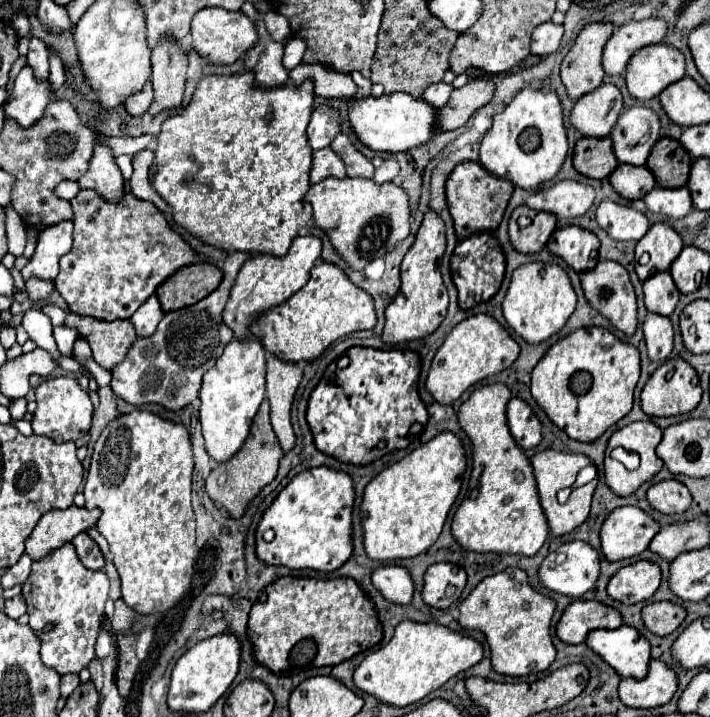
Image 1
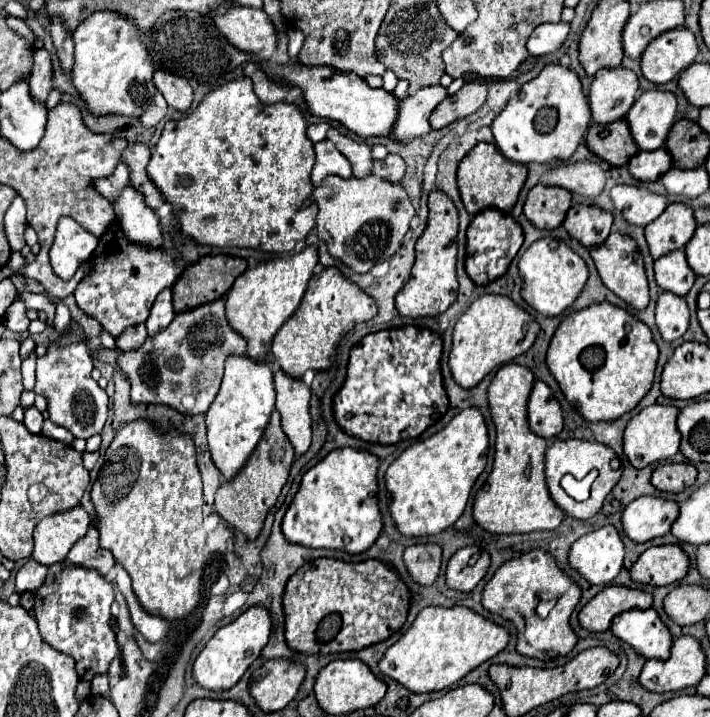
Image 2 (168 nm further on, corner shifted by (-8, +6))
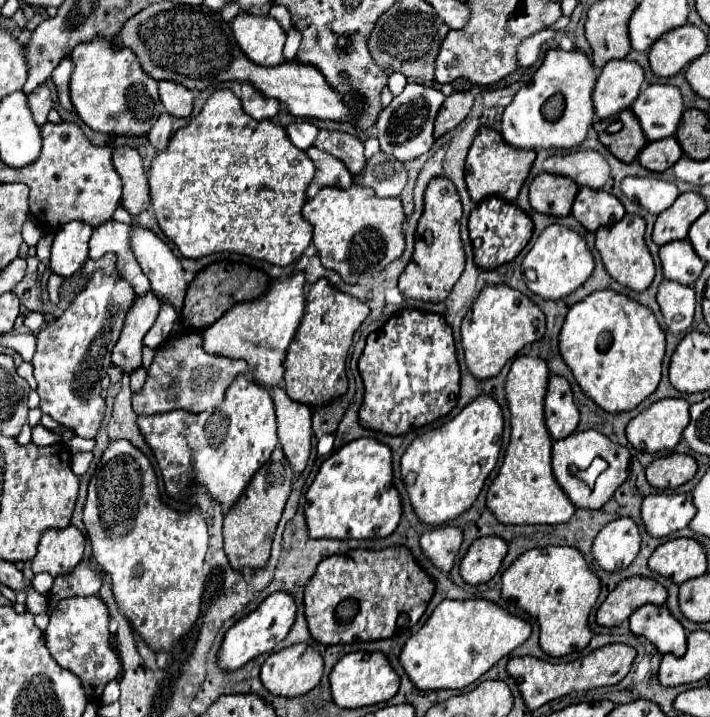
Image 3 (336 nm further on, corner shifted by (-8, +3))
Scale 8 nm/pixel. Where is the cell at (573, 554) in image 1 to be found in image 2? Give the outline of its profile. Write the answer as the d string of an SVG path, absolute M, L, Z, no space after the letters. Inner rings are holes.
M602 526L578 538L570 550L570 564L590 584L610 584L624 560L624 542L614 526Z

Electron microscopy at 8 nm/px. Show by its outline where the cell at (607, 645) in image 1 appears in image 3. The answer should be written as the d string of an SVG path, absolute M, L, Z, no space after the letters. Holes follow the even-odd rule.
M642 605L630 615L630 631L646 637L658 653L672 653L682 657L686 653L684 627L670 615L666 605Z

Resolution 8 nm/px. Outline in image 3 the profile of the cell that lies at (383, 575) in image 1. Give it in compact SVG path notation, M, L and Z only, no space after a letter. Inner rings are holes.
M440 527L426 531L420 537L422 553L432 561L432 565L444 573L450 571L454 557L462 543L462 531L456 527Z

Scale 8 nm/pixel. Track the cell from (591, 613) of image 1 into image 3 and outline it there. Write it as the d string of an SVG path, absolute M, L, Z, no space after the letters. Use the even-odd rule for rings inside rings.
M644 577L624 579L622 583L616 585L614 591L608 593L606 601L598 607L596 623L602 627L618 627L632 615L634 609L646 603L664 605L664 601L666 601L666 589L654 579Z

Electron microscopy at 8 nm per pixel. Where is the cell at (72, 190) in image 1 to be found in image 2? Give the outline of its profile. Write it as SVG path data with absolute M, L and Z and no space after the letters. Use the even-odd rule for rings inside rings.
M124 162L118 164L118 168L114 170L112 176L96 180L98 192L108 200L118 200L118 192L122 192L122 188L126 184L128 184L128 166Z

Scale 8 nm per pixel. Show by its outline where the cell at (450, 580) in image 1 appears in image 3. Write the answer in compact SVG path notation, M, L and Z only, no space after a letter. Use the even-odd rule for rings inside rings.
M480 537L466 551L460 563L460 575L468 585L490 581L506 555L506 543L500 537Z

